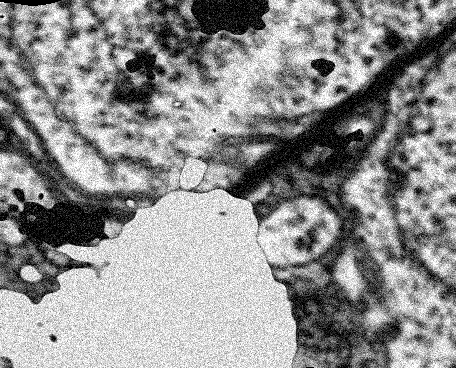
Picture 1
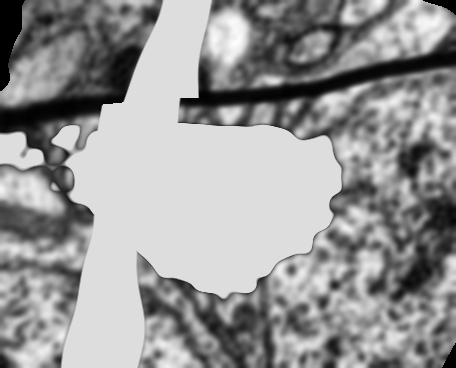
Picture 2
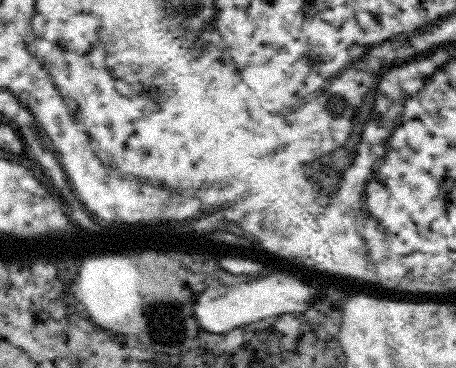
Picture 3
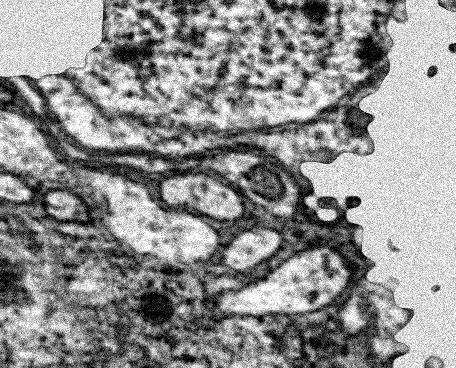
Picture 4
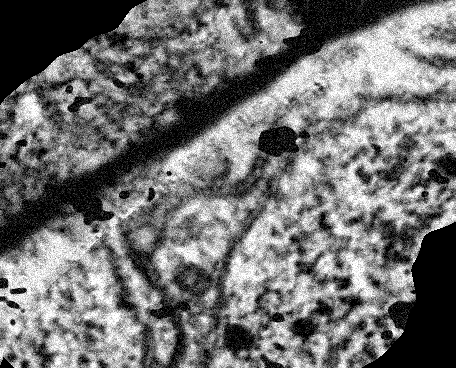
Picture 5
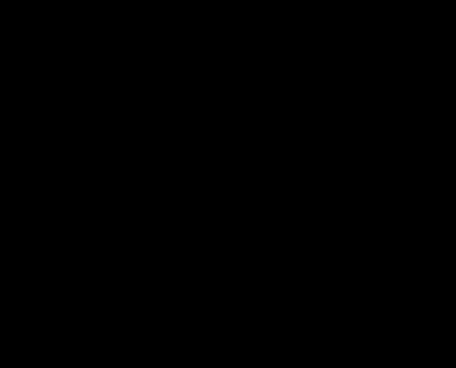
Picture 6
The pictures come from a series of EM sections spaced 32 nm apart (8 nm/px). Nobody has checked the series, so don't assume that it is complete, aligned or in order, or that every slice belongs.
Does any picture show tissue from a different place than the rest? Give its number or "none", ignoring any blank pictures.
none

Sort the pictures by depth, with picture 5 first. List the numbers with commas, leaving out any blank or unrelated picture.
5, 4, 1, 2, 3

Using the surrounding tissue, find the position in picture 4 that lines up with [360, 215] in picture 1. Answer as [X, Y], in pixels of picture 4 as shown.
[364, 264]

